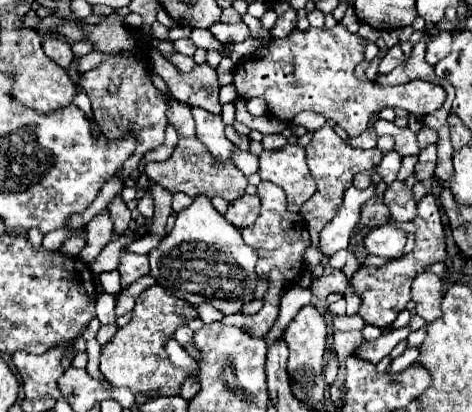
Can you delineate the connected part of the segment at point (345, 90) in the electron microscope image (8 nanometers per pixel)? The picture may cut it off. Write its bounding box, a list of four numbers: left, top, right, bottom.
[234,23,446,137]

